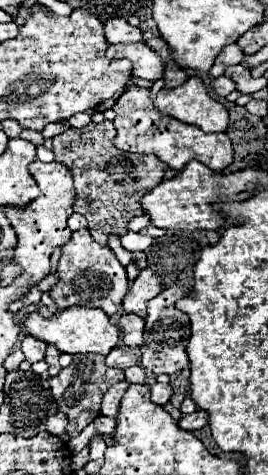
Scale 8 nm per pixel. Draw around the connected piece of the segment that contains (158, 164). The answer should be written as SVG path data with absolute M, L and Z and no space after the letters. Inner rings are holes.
M106 119L102 123L90 123L82 129L70 127L68 131L52 137L52 151L56 161L66 165L74 177L74 211L82 213L88 219L88 229L100 235L124 233L128 219L142 213L142 195L158 185L164 177L164 163L154 155L124 153L114 149L114 133L116 129L112 121ZM114 221L118 221L118 227Z

